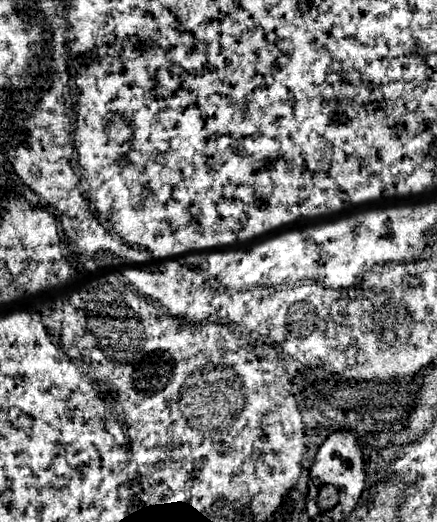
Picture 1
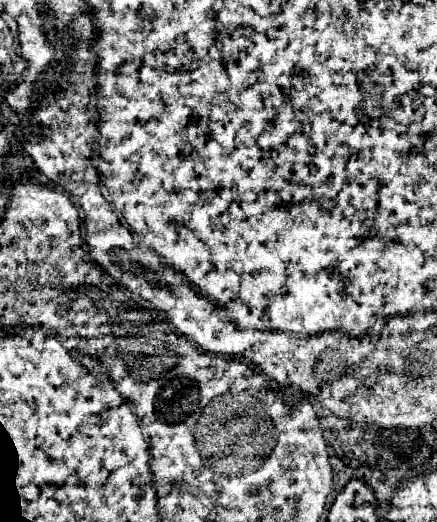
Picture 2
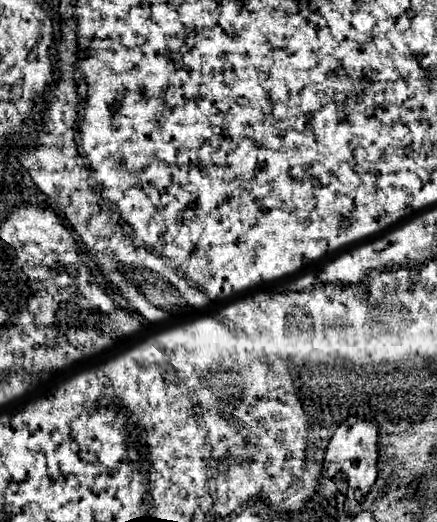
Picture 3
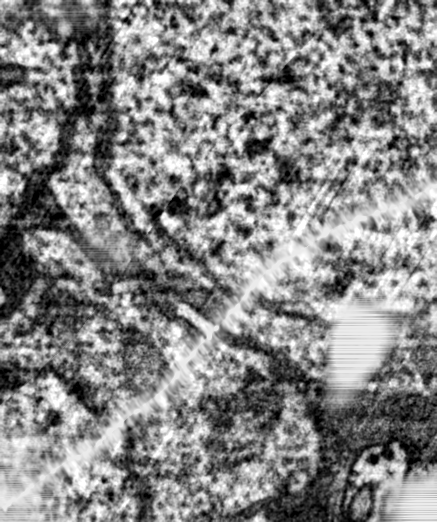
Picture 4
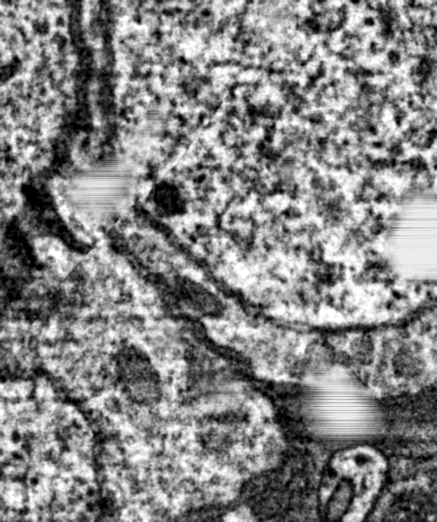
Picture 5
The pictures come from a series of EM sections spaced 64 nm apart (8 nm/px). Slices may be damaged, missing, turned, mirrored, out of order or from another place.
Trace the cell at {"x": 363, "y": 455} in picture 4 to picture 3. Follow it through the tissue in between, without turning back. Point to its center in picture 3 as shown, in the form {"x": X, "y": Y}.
{"x": 353, "y": 451}

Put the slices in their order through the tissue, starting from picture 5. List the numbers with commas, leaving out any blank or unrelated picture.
5, 4, 3, 1, 2

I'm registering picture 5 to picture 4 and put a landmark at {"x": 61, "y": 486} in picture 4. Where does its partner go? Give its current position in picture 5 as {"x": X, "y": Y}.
{"x": 36, "y": 487}

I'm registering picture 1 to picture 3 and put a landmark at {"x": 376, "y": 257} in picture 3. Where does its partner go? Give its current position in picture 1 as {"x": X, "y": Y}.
{"x": 380, "y": 254}

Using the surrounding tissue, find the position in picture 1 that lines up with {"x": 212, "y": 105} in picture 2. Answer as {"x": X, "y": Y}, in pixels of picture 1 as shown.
{"x": 181, "y": 98}

